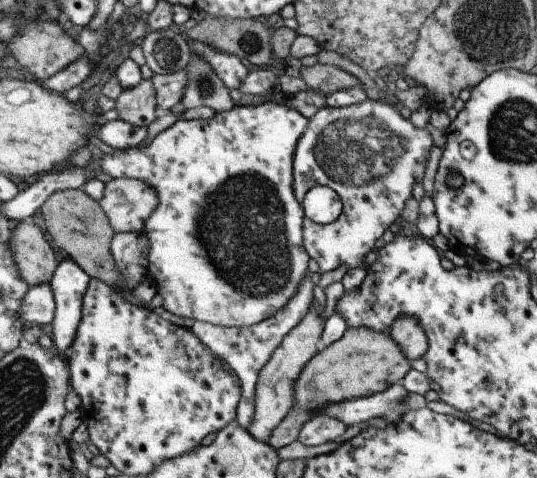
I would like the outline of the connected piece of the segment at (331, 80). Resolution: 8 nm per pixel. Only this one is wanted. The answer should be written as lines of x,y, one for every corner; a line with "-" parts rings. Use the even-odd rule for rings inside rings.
331,64
302,65
299,73
308,89
315,89
320,91
321,94
330,94
337,90
357,86
364,87
355,76

